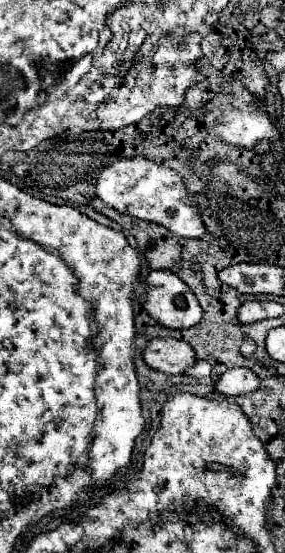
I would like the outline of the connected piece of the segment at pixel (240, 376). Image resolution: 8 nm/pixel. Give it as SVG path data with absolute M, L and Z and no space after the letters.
M234 367L220 375L216 383L216 391L222 395L244 395L252 393L260 387L260 379L246 367Z

